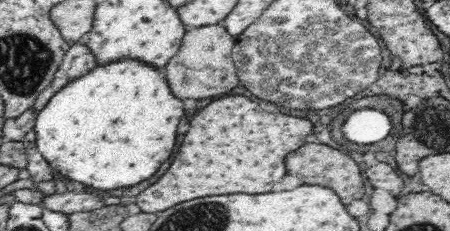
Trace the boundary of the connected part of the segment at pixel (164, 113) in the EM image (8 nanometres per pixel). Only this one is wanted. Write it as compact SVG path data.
M121 59L96 66L85 76L72 80L63 90L57 91L35 118L34 147L51 165L54 174L49 181L36 183L38 191L44 195L53 195L56 192L56 181L60 179L78 188L91 187L99 191L133 187L150 179L159 166L171 158L177 140L177 124L185 112L183 102L171 94L162 71L139 60Z

